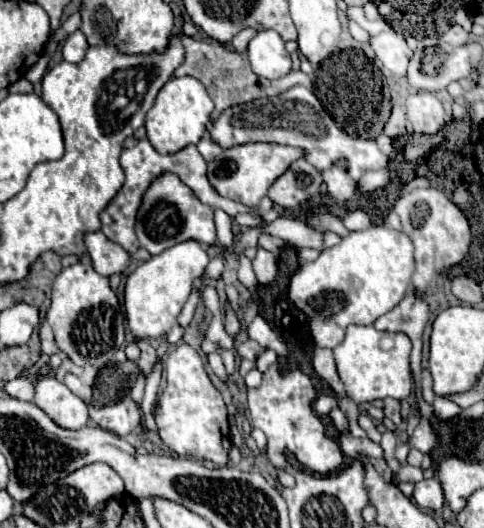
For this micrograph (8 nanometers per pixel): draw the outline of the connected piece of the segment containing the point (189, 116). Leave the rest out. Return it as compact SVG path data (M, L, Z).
M191 76L171 78L157 94L153 108L147 112L145 128L153 148L161 154L175 154L189 144L197 144L205 134L209 116L213 112L213 100L209 98L203 84Z

